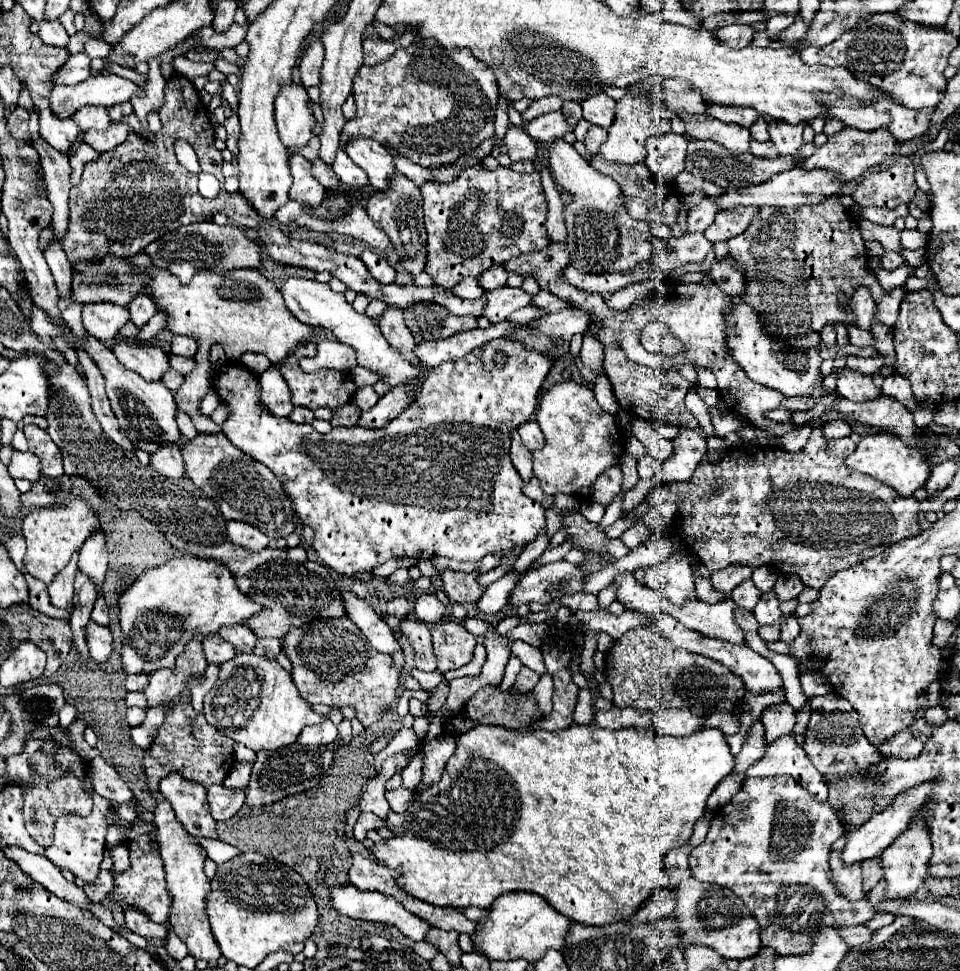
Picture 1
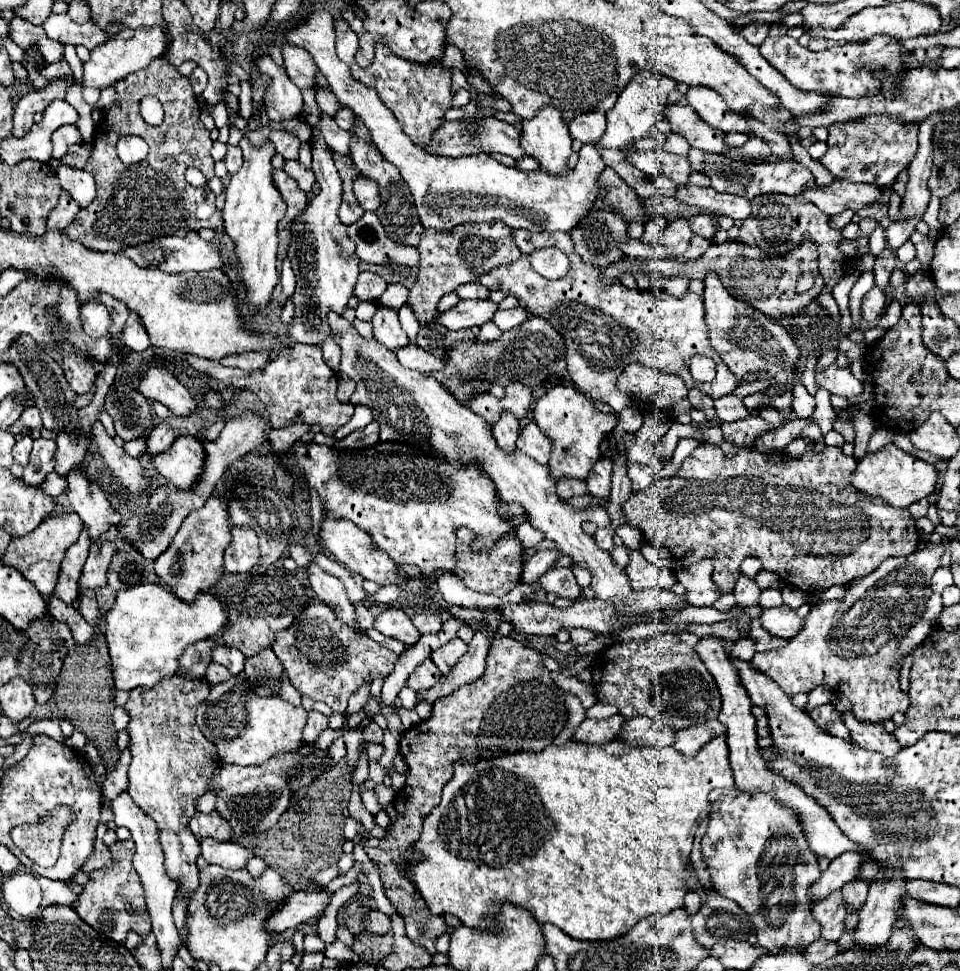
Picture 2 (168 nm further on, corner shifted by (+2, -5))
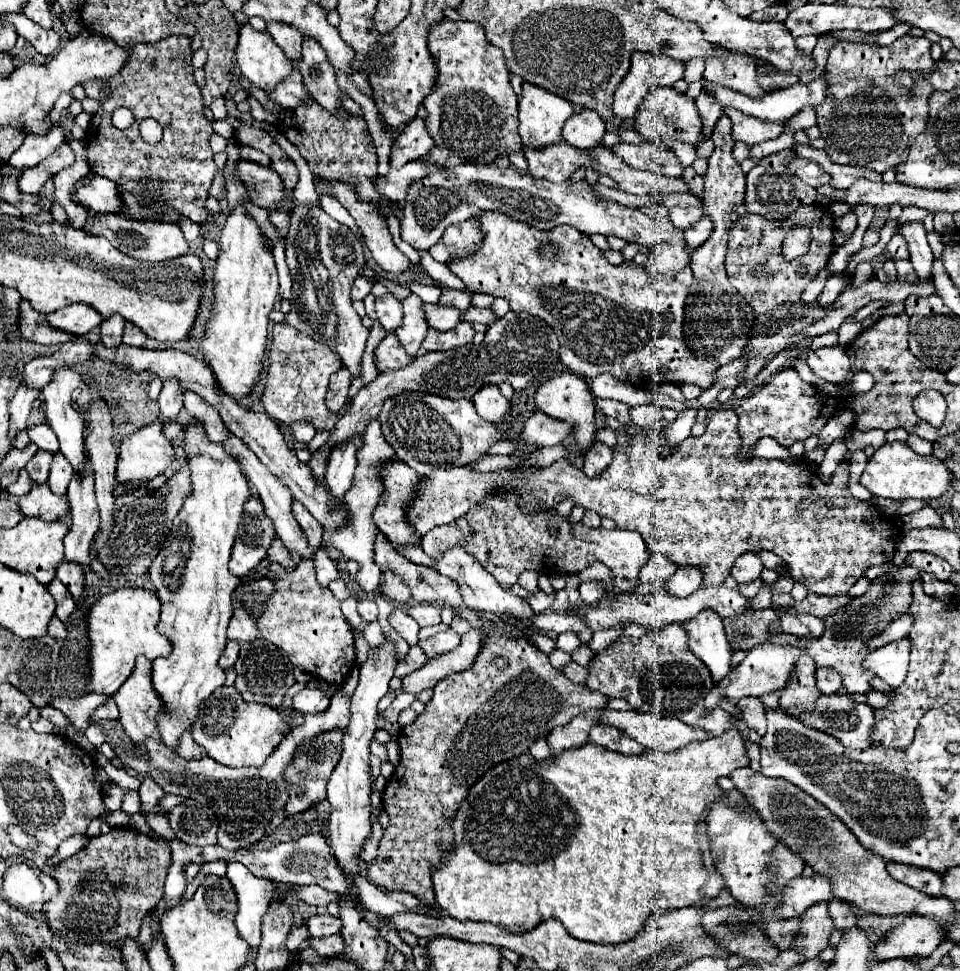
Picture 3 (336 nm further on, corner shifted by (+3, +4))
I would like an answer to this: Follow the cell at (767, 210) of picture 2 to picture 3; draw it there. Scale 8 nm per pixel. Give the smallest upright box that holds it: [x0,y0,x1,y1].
[743,150,817,222]

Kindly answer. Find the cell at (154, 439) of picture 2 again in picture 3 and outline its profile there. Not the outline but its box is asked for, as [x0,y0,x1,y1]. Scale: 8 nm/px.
[157,380,183,422]

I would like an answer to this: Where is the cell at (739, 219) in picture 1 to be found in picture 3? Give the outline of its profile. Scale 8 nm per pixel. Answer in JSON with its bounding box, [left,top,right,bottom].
[669,208,703,230]

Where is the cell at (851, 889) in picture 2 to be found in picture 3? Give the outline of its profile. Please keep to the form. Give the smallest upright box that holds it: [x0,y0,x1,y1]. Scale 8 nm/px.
[829,898,857,930]

